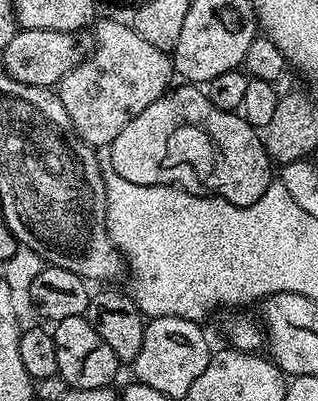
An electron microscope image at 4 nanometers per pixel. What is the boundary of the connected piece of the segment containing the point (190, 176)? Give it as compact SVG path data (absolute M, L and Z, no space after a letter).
M188 82L182 83L180 86L182 88L170 87L168 93L159 97L155 102L151 102L151 106L147 106L147 110L143 110L143 114L139 114L139 118L131 118L131 122L127 122L127 126L123 126L123 130L119 130L119 138L115 138L107 148L107 153L109 152L109 160L107 156L108 167L113 168L115 174L119 174L119 178L127 178L127 182L135 182L139 186L167 184L199 196L220 196L222 200L231 202L240 208L259 202L259 198L263 198L263 194L267 194L267 186L271 186L275 182L275 165L267 154L262 133L249 125L241 116L240 111L219 110L219 106L215 106L201 93L200 87Z

